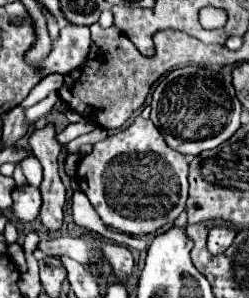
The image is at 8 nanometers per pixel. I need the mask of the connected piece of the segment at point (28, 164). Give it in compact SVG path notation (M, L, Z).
M29 156L29 158L21 160L19 166L21 166L21 170L23 170L23 174L25 174L25 178L27 178L27 182L31 186L39 186L41 184L43 170L41 170L41 164L39 164L39 160L35 156Z

